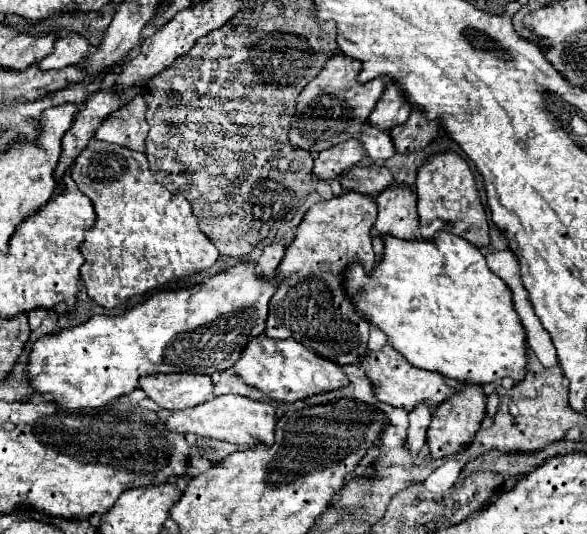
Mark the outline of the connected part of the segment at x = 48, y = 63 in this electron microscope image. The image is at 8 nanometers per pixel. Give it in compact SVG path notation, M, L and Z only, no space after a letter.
M69 32L67 36L59 38L55 42L55 50L53 54L49 54L47 58L43 58L37 66L41 70L53 70L53 68L65 68L65 66L77 66L89 52L89 42L75 34Z

